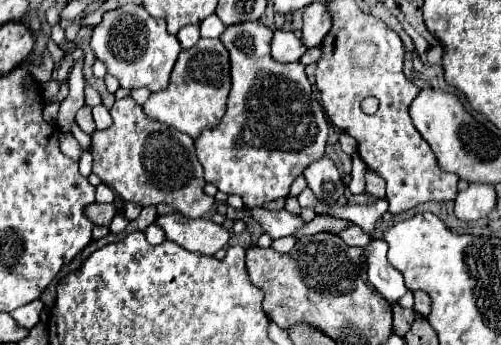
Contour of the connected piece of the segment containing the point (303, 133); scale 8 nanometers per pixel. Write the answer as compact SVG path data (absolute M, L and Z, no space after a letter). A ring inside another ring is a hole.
M245 22L227 26L221 34L221 42L231 56L231 94L227 100L227 112L215 128L207 128L195 140L197 158L205 170L205 182L215 184L225 194L237 194L245 206L259 208L265 202L287 198L293 180L325 152L329 122L321 104L315 100L311 84L303 72L303 64L281 64L271 56L273 30L261 22Z

